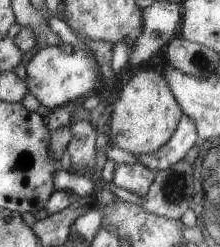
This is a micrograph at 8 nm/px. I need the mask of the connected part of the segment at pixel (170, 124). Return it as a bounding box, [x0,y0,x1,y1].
[107,70,183,156]

